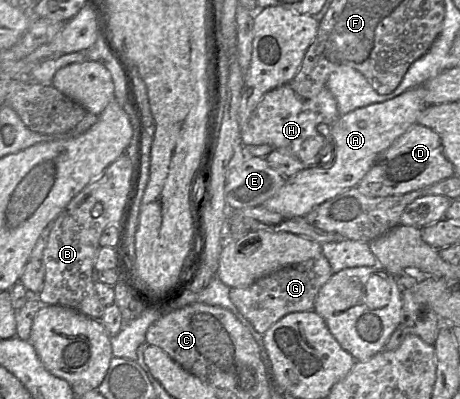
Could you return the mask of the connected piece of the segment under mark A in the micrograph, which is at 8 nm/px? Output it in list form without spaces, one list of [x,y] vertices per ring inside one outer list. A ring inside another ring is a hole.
[[[424,85],[409,89],[402,94],[381,102],[357,108],[340,116],[331,126],[333,142],[326,147],[319,165],[303,169],[288,177],[283,187],[262,206],[286,217],[305,216],[315,207],[334,198],[345,190],[356,187],[376,162],[378,156],[393,142],[417,123],[420,112],[427,106]]]

